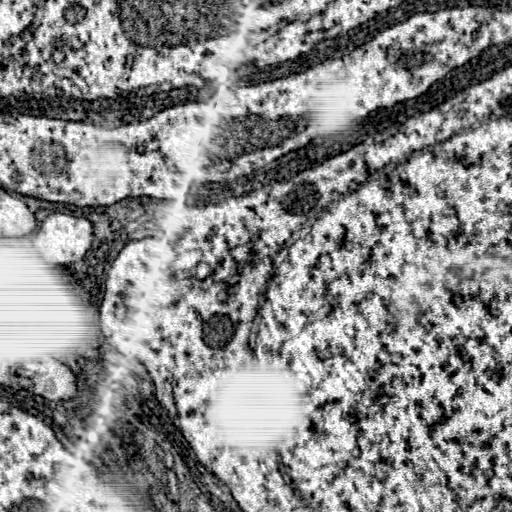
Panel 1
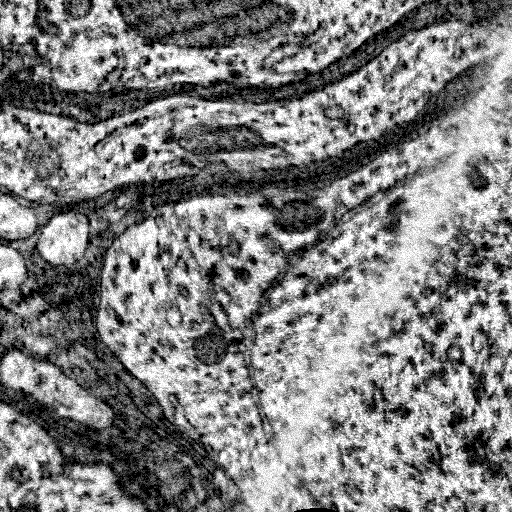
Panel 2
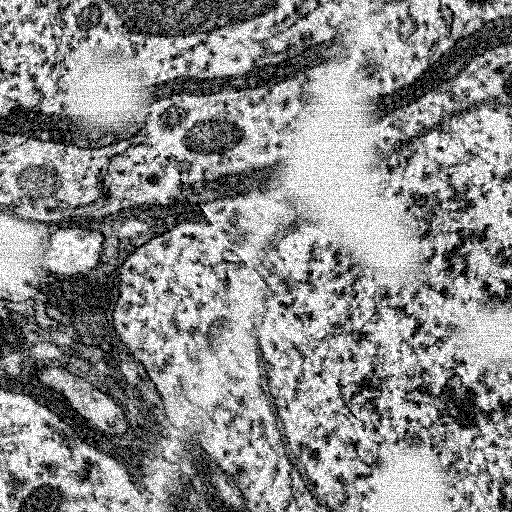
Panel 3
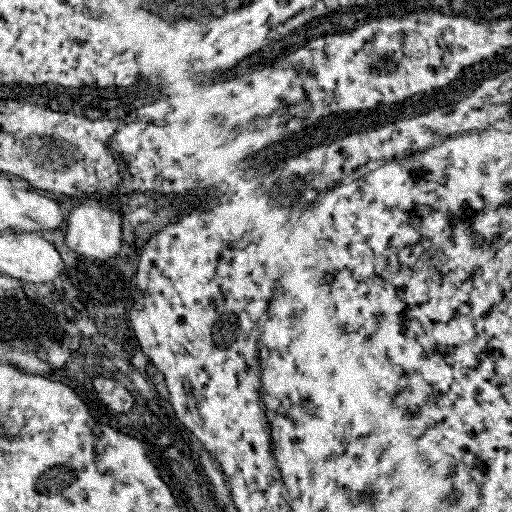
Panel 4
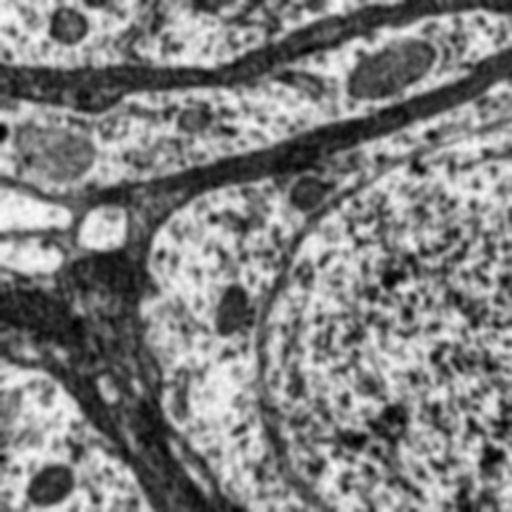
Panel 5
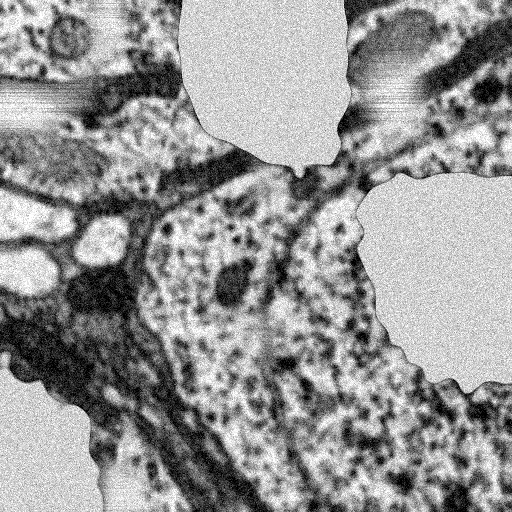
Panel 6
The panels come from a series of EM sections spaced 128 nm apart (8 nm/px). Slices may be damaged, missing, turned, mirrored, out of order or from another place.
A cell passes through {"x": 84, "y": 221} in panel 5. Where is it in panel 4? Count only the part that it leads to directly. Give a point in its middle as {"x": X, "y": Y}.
{"x": 95, "y": 231}

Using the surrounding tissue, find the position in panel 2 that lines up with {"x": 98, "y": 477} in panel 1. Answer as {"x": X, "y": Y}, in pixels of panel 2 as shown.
{"x": 93, "y": 499}

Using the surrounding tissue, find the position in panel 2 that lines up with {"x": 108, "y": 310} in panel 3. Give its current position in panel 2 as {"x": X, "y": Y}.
{"x": 97, "y": 308}

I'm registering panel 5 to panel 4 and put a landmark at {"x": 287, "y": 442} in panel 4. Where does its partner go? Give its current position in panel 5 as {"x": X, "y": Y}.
{"x": 283, "y": 411}

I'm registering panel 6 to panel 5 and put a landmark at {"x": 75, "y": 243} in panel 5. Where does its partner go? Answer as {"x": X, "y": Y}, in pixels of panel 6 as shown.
{"x": 65, "y": 256}

